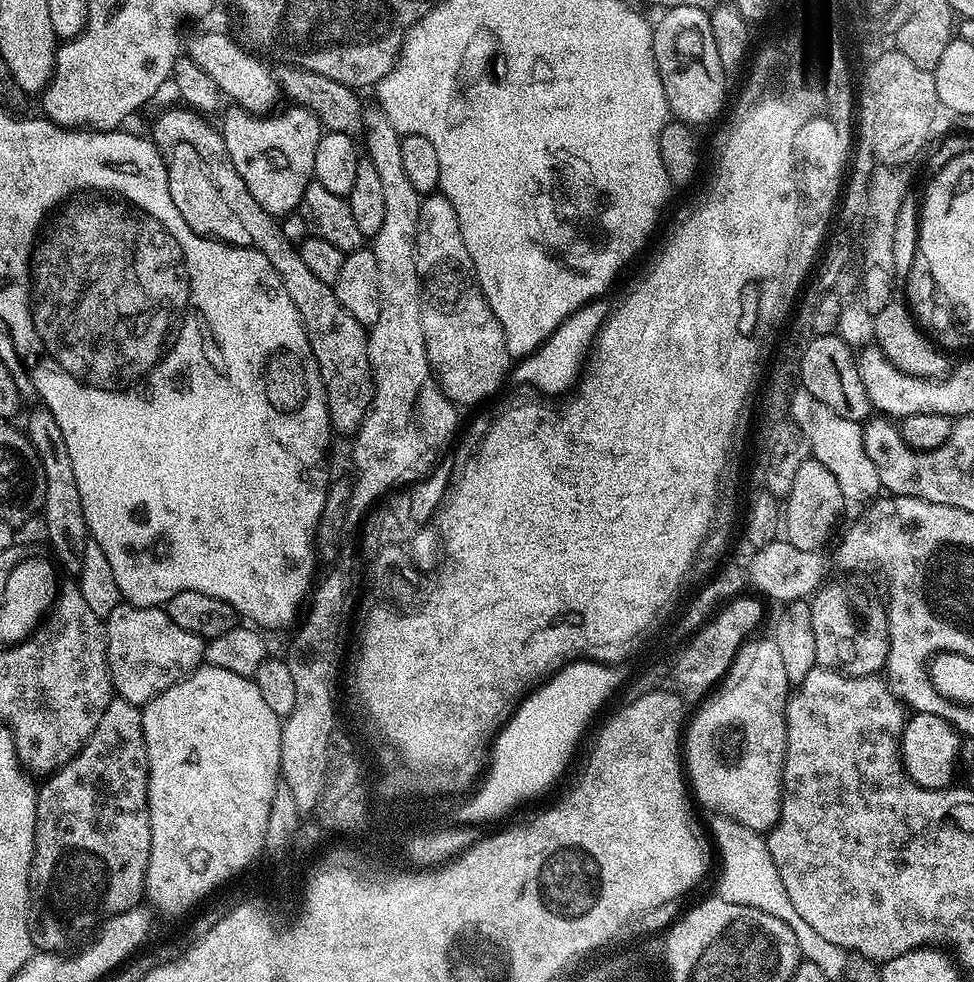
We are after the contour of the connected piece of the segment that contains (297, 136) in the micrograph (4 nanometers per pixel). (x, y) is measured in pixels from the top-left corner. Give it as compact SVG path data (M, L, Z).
M235 106L229 109L224 124L219 125L220 135L226 142L230 162L234 162L234 170L242 182L246 182L246 190L250 190L254 202L272 216L283 218L297 211L306 186L314 180L314 154L322 135L319 118L299 106L275 114L253 114Z

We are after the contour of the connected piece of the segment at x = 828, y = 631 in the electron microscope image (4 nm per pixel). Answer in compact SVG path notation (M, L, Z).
M832 580L820 585L811 597L814 618L816 663L843 676L875 676L885 671L890 650L888 609L883 603L868 600L856 584Z

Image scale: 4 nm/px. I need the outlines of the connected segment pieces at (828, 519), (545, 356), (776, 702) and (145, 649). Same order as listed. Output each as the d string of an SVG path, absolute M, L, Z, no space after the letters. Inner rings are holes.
M810 456L795 474L794 487L784 504L784 532L788 542L800 550L819 551L833 532L843 506L846 501L837 478Z
M597 298L572 312L548 340L513 367L511 381L529 383L546 394L558 394L566 389L569 391L581 373L590 345L595 343L597 333L608 319L610 304L606 301L607 299Z
M760 638L760 648L756 648L756 660L752 660L752 668L748 668L748 676L744 676L744 684L740 688L732 688L724 700L705 699L699 705L696 717L689 719L686 724L686 735L682 740L682 760L686 765L686 780L690 785L691 795L695 803L709 808L709 813L718 816L729 816L750 830L764 834L780 821L780 801L784 799L784 759L788 745L788 727L786 714L790 685L786 678L782 653L771 638ZM724 720L740 720L744 724L745 736L750 748L743 765L735 770L720 766L716 756L712 756L712 748L708 748L708 732L716 728L716 724L724 724Z
M121 602L106 617L104 629L108 639L108 673L112 676L115 695L131 704L137 706L147 704L159 692L164 692L178 681L184 680L205 663L205 641L190 634L190 630L182 630L182 626L174 626L174 622L170 622L168 613L163 607L136 608L133 604Z

